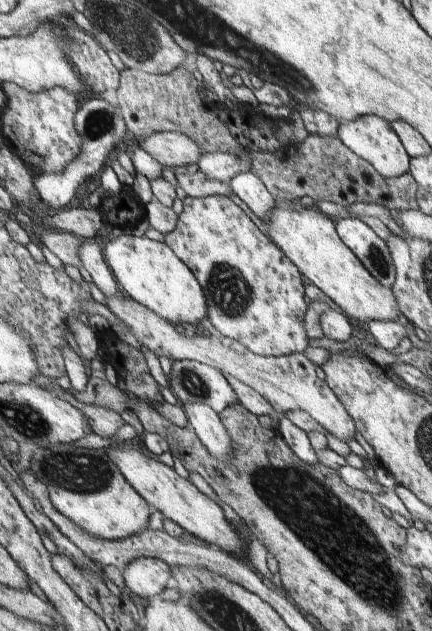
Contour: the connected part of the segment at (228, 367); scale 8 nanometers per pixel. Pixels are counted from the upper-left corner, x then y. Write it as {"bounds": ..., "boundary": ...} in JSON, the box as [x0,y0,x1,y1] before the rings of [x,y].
{"bounds":[106,294,356,443],"boundary":[[[128,294],[120,297],[106,297],[110,311],[134,332],[137,340],[142,342],[150,352],[159,358],[165,356],[173,361],[192,359],[205,365],[219,369],[222,373],[230,373],[261,394],[277,413],[284,417],[288,411],[302,411],[312,415],[329,433],[347,443],[356,434],[355,421],[344,408],[342,401],[332,392],[328,384],[316,373],[316,365],[304,353],[292,353],[284,356],[262,356],[254,354],[249,348],[242,346],[237,340],[221,335],[205,337],[201,332],[192,337],[178,333],[174,325],[153,310],[135,301]]]}

